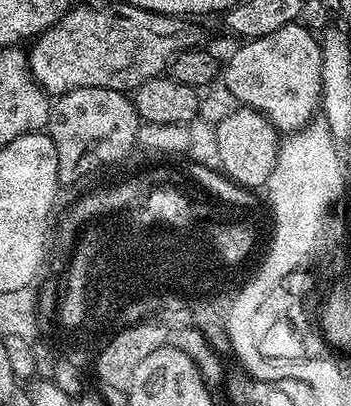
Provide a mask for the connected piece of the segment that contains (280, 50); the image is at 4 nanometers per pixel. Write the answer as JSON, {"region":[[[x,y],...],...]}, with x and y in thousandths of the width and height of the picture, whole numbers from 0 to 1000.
{"region":[[[832,57],[812,67],[789,67],[789,76],[766,76],[766,86],[744,86],[689,103],[684,121],[658,131],[630,170],[630,202],[672,239],[684,261],[729,268],[772,296],[772,310],[798,330],[843,328],[863,315],[912,266],[917,234],[915,204],[915,126],[912,94],[855,57]]]}

